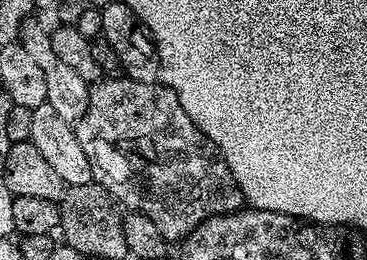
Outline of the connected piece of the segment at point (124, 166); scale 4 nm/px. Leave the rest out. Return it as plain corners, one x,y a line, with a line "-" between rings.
125,77
99,79
91,86
90,108
78,119
74,132
88,157
88,165
92,165
94,182
123,208
148,216
167,241
185,239
196,225
214,215
243,210
244,189
232,177
227,156
184,113
184,105
180,105
173,89
162,86
161,82
145,83

